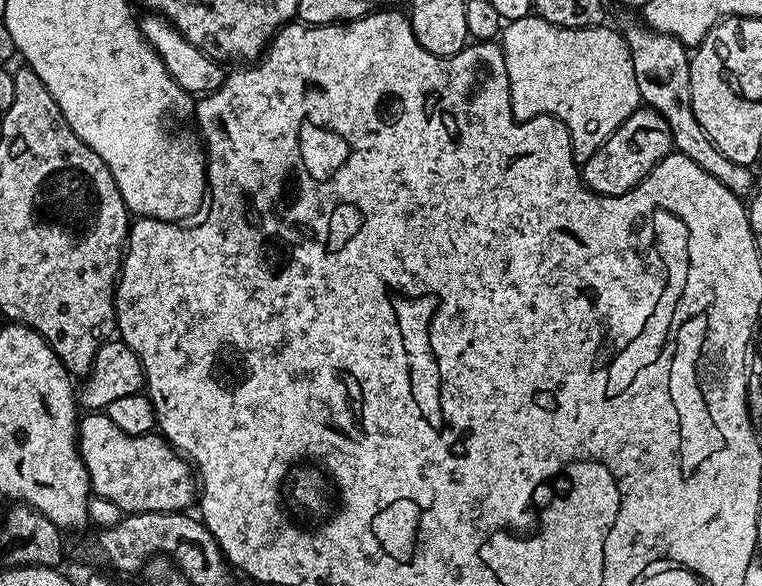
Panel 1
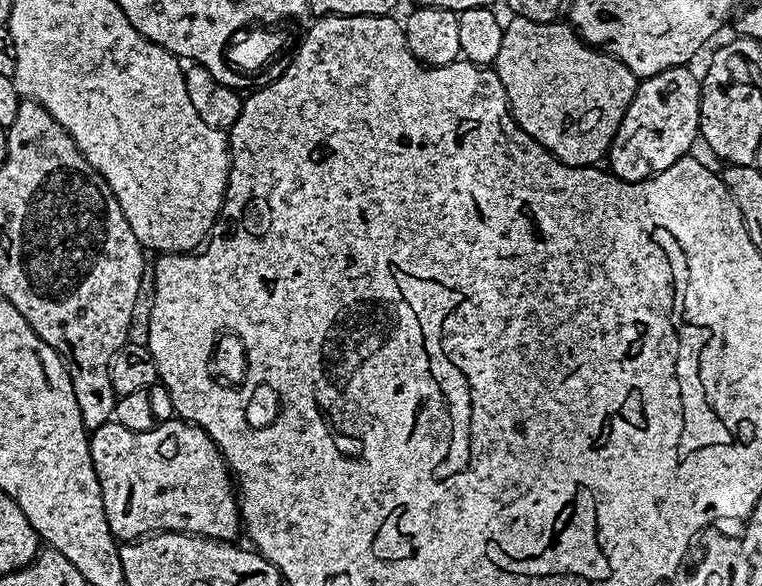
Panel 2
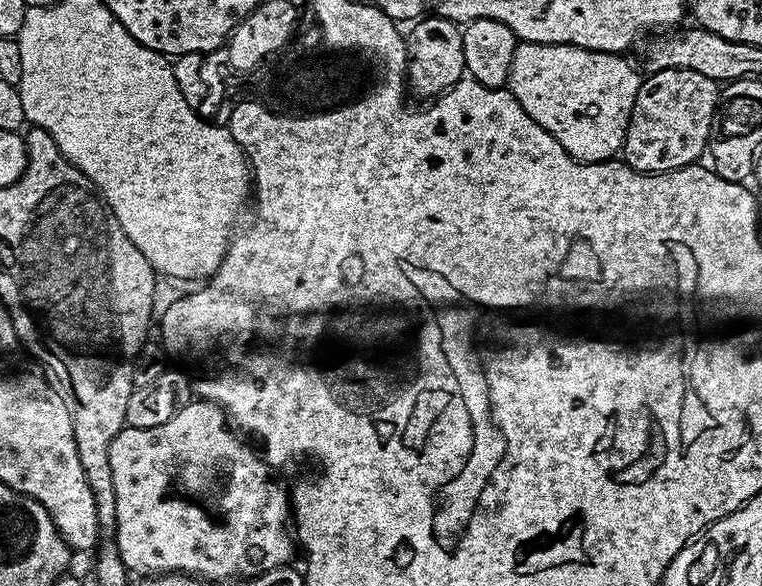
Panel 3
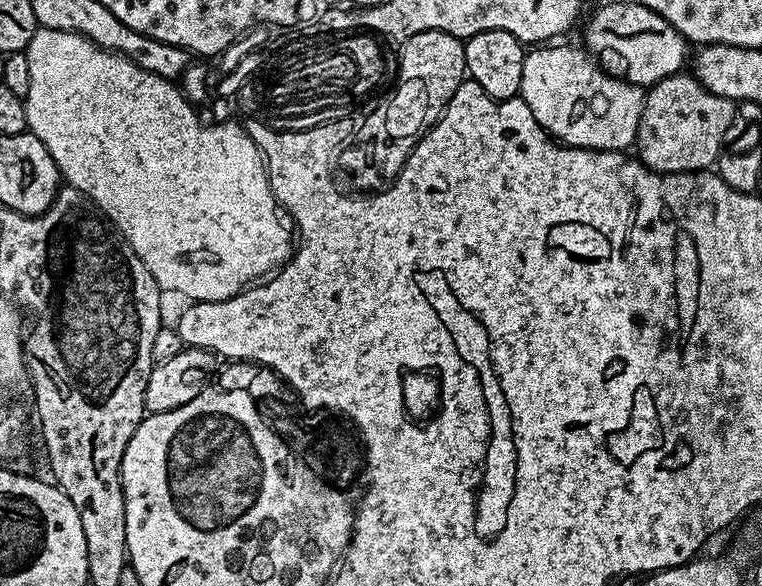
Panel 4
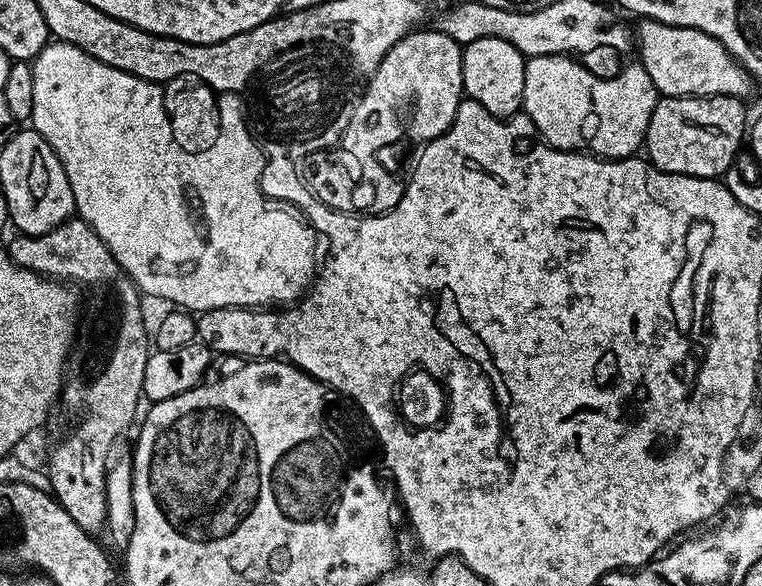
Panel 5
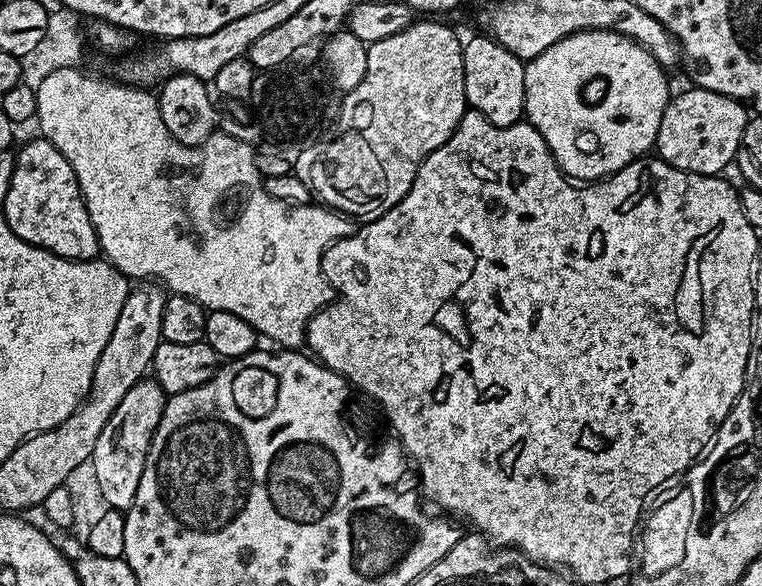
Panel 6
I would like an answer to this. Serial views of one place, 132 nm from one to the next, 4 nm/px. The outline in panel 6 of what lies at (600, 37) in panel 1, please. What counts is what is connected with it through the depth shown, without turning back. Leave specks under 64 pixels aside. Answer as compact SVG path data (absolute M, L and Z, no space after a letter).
M575 32L527 61L524 73L527 123L539 130L560 171L573 181L603 180L653 151L670 91L665 69L638 42L617 32Z

